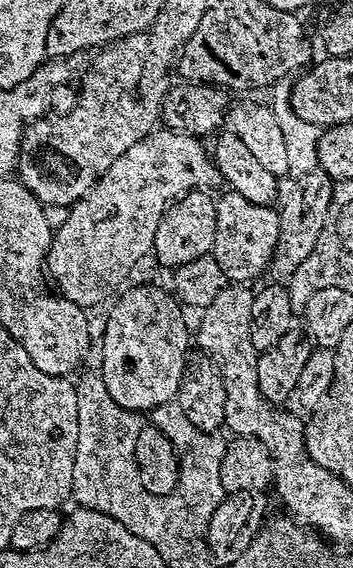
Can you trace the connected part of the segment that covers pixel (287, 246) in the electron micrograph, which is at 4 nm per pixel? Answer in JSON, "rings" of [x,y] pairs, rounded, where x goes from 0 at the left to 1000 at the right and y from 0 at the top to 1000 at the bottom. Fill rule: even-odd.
{"rings":[[[907,298],[841,310],[830,320],[833,331],[813,343],[807,338],[788,371],[793,417],[759,472],[762,489],[776,495],[819,495],[839,474],[850,474],[850,467],[873,460],[873,445],[895,438],[895,424],[907,424],[907,410],[929,389],[929,368],[941,361],[952,327],[946,317],[929,313]]]}

